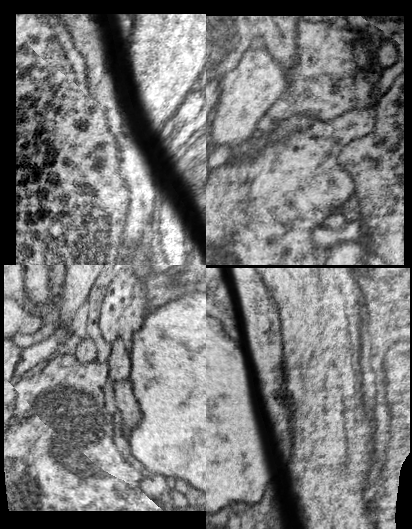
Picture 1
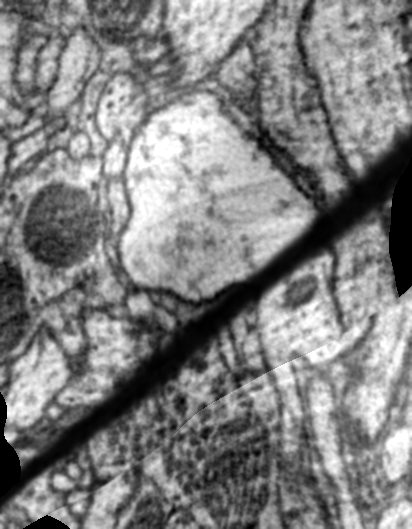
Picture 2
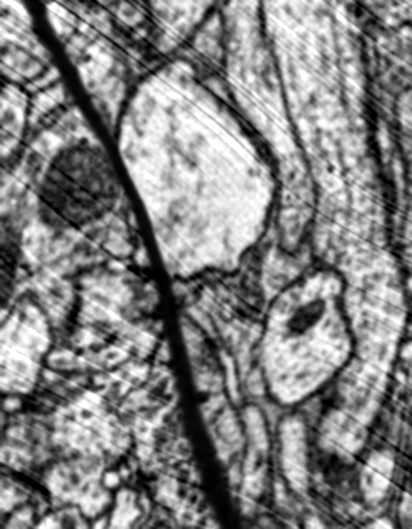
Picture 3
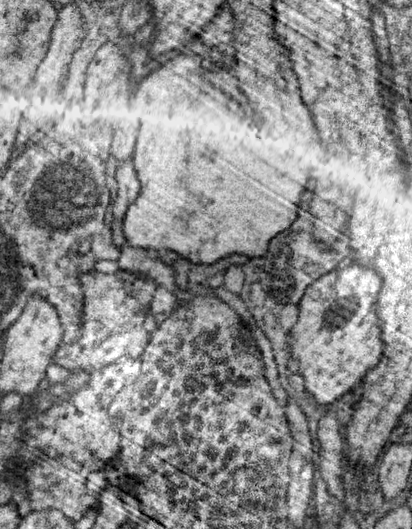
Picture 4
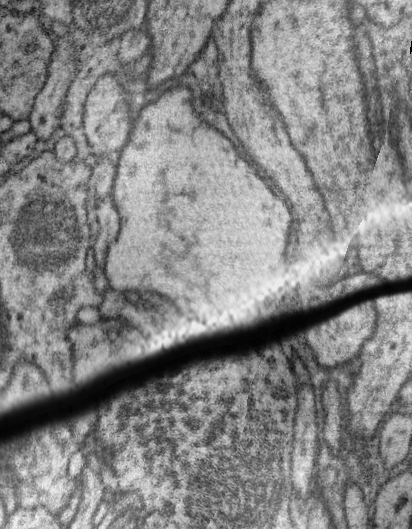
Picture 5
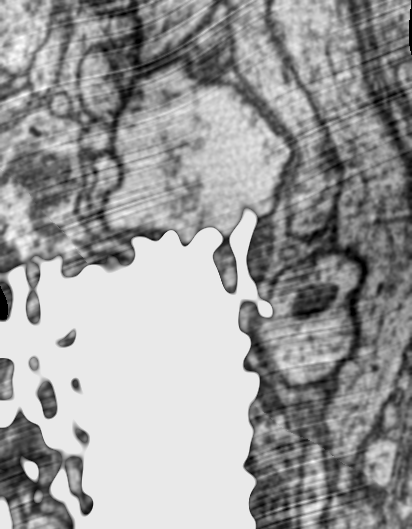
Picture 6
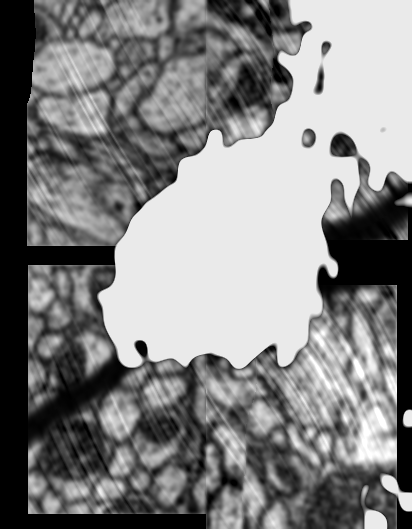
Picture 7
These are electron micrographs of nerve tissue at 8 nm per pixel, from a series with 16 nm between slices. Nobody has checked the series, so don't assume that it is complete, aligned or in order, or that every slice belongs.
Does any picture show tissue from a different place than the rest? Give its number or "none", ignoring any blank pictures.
7

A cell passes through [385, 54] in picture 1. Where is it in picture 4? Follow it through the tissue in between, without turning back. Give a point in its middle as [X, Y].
[164, 302]

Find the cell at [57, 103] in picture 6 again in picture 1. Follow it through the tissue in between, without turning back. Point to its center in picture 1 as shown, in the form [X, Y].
[86, 352]

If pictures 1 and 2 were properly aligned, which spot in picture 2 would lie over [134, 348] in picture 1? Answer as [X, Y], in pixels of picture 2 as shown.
[133, 142]

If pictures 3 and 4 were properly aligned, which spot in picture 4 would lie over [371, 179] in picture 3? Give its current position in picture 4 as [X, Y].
[394, 162]

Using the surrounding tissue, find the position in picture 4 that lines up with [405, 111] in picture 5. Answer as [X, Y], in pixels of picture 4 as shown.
[402, 107]

